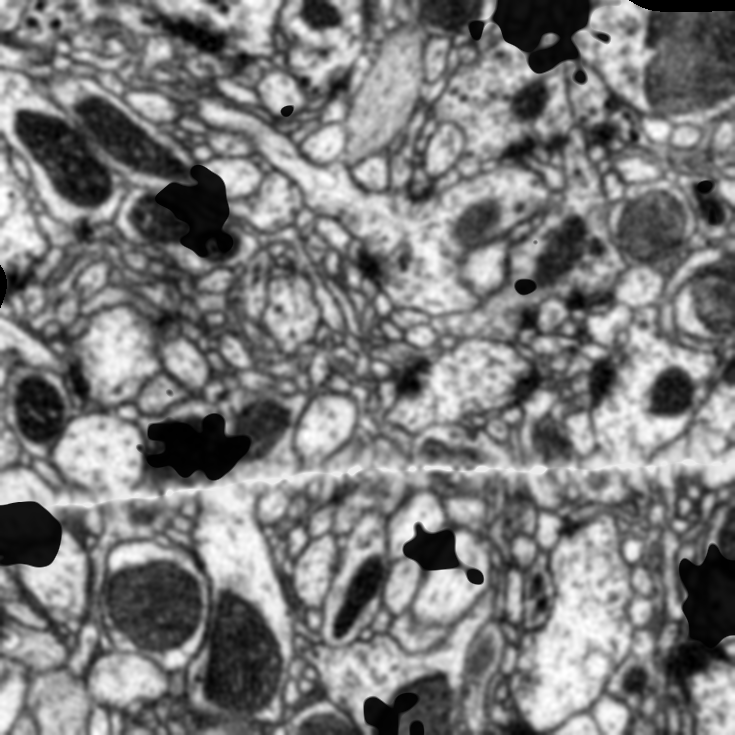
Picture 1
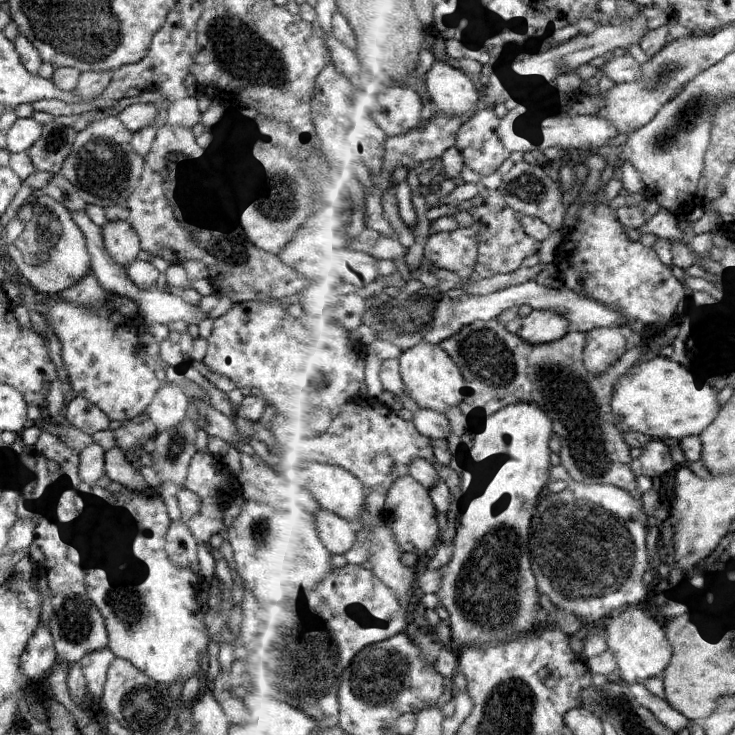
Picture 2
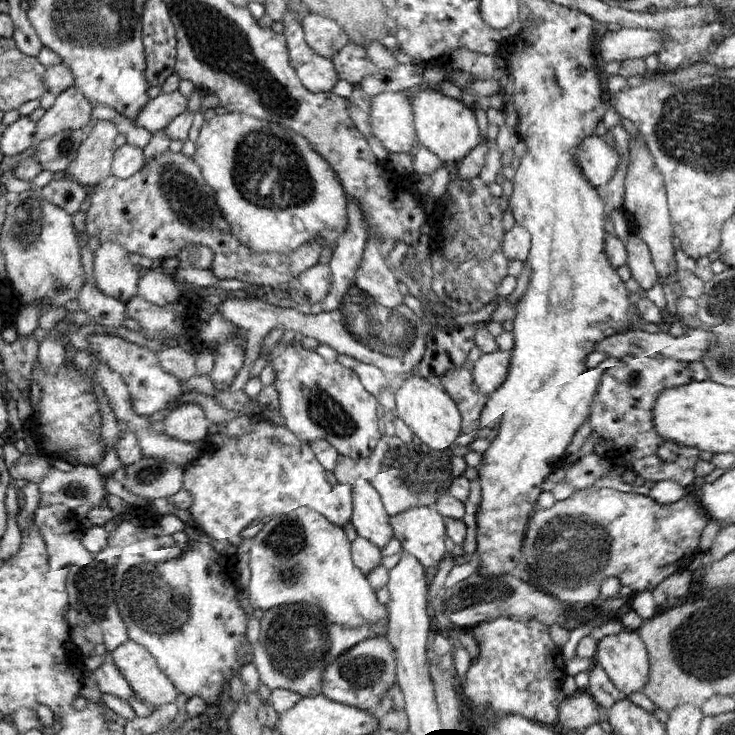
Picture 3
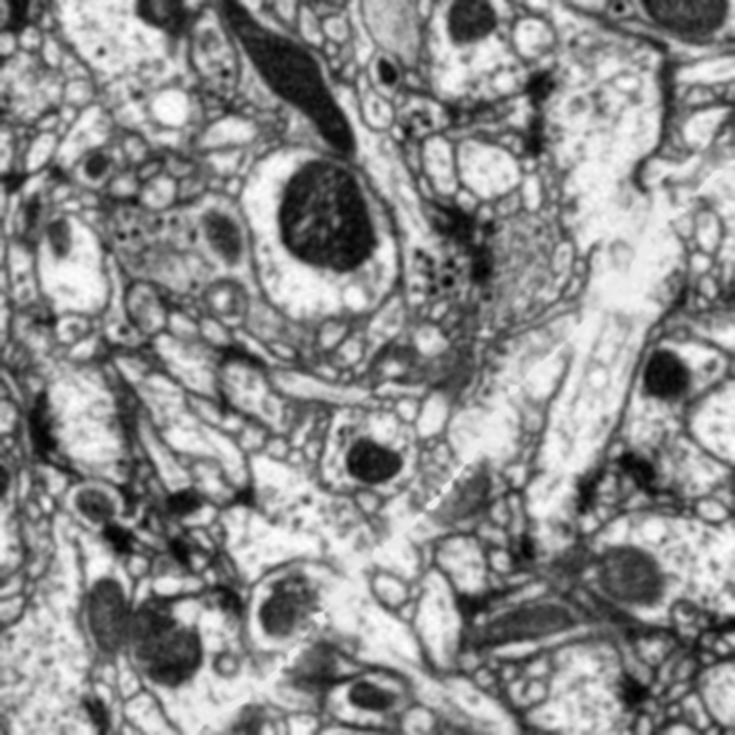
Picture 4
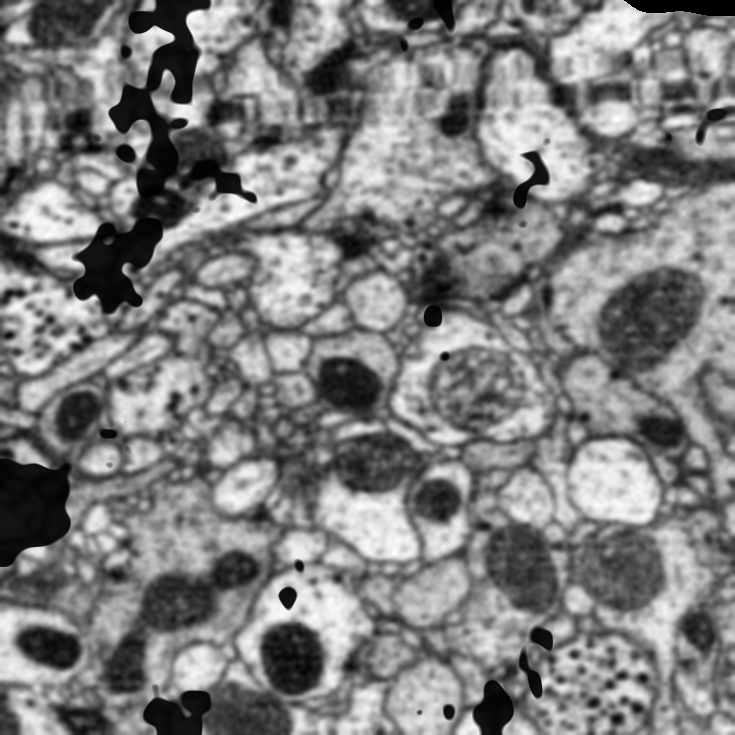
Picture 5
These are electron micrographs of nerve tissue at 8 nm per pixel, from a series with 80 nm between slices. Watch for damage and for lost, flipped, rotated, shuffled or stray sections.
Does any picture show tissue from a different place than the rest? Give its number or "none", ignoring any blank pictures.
5

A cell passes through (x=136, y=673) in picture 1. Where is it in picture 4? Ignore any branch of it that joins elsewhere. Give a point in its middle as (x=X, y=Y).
(x=727, y=693)

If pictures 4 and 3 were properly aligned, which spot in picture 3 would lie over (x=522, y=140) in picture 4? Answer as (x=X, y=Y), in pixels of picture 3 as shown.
(x=486, y=104)

